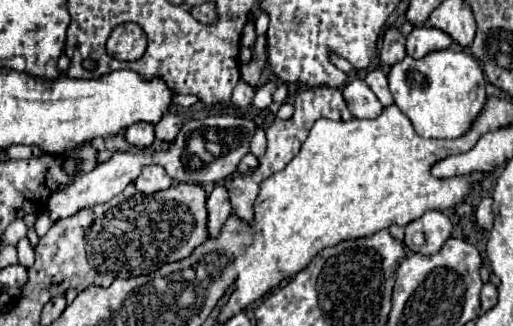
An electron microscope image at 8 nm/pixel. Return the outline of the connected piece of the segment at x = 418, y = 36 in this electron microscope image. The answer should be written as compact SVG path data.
M429 25L415 27L407 35L407 53L415 59L425 57L431 51L441 51L449 47L453 47L453 39L437 27L429 27Z

